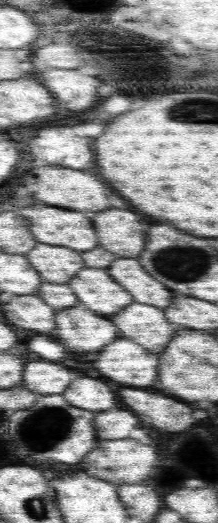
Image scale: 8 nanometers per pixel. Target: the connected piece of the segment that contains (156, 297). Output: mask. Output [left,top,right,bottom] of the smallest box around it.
[108,258,172,308]

